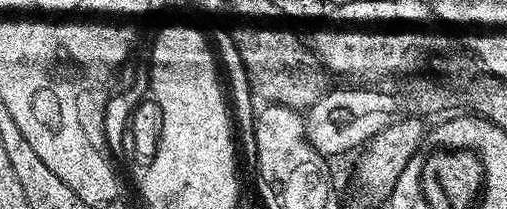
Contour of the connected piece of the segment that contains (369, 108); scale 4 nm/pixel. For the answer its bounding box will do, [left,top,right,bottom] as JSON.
[306,86,397,158]

